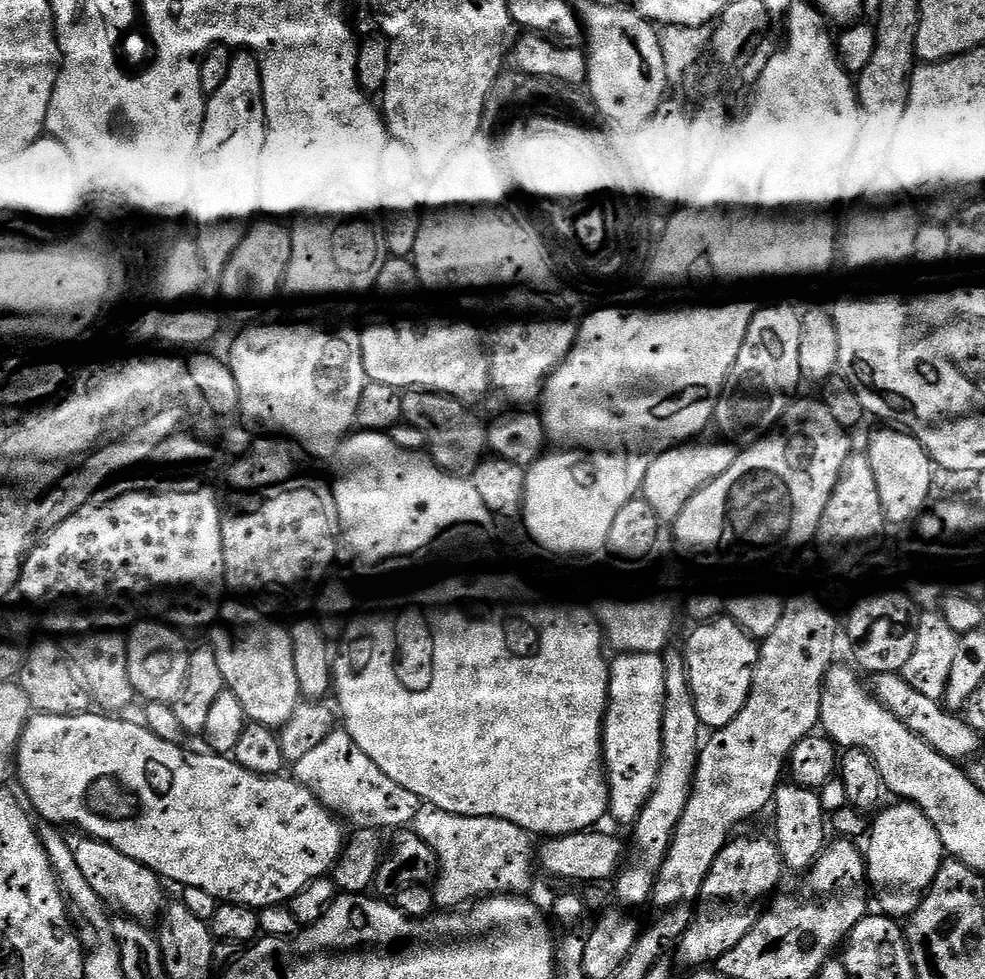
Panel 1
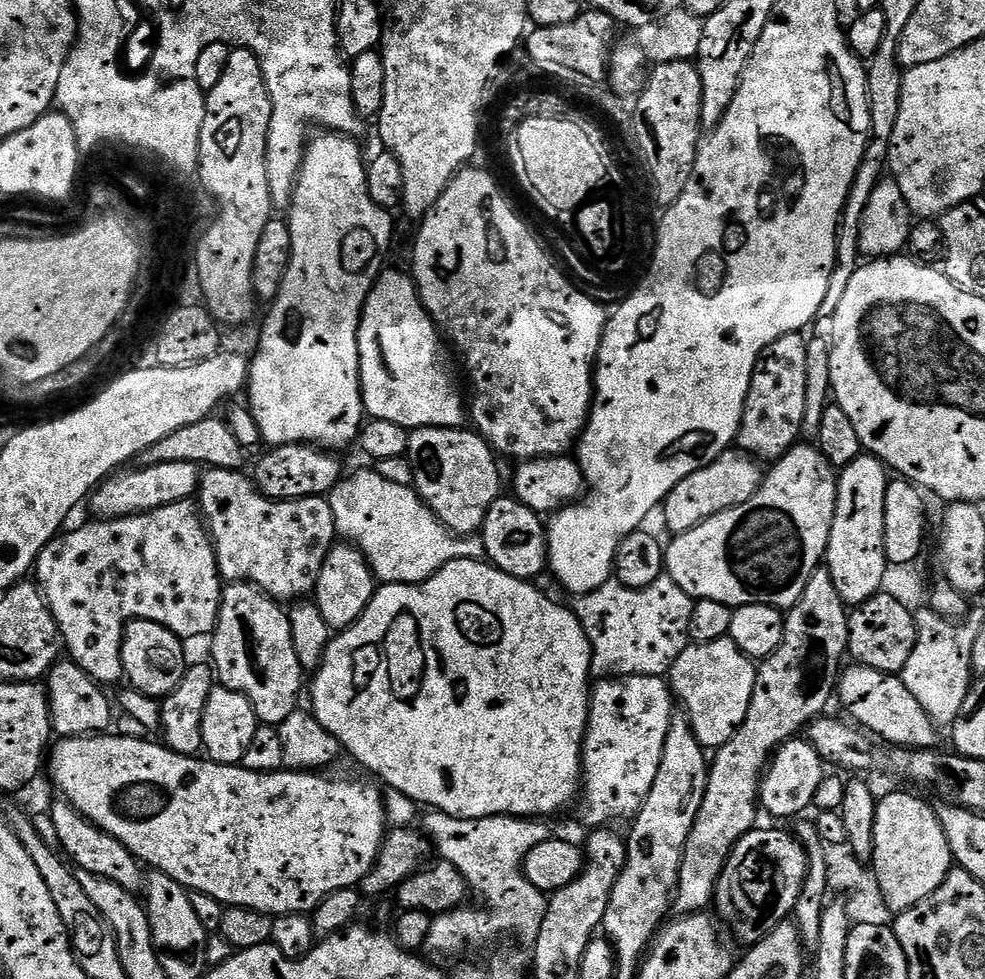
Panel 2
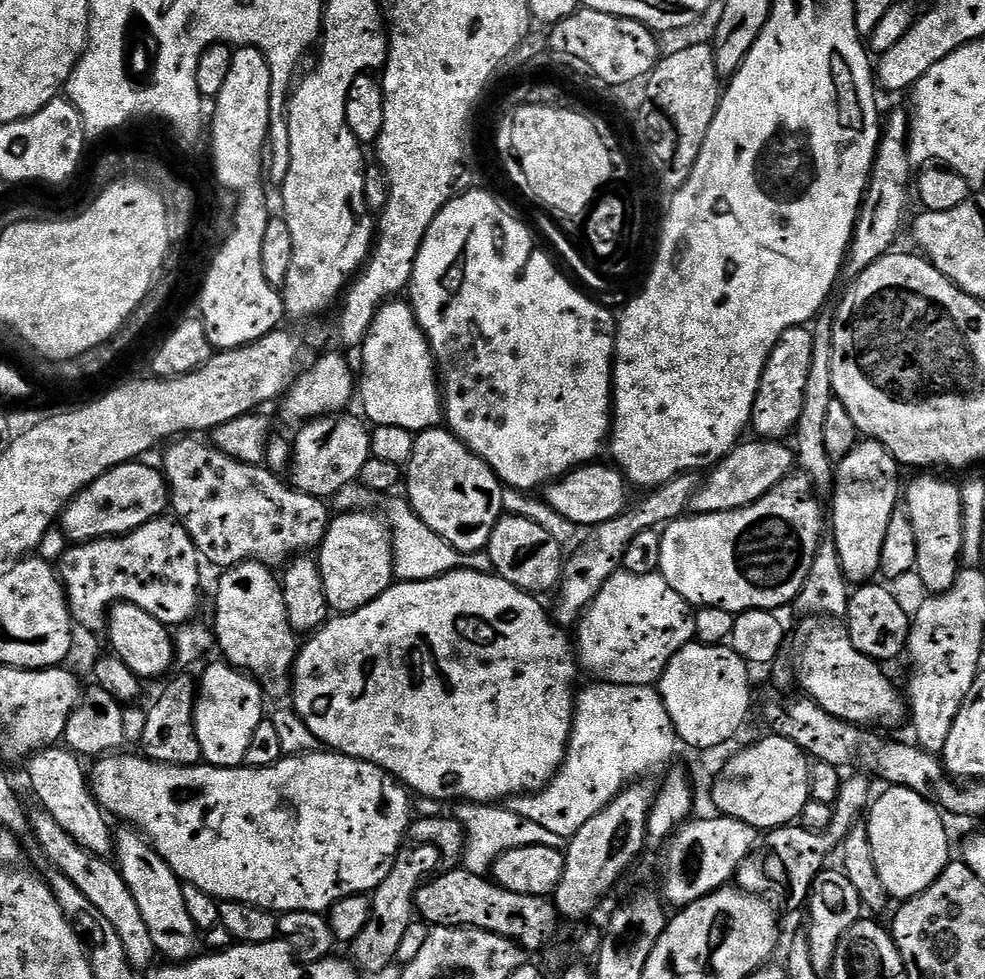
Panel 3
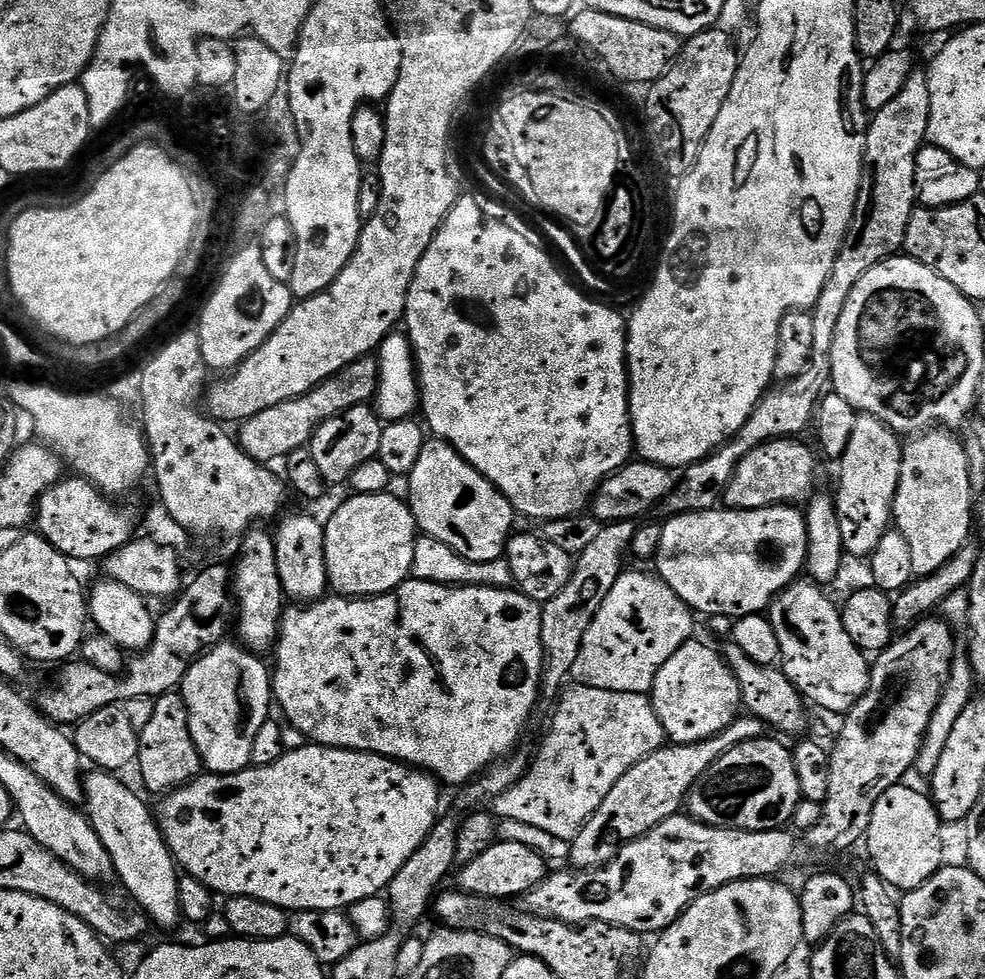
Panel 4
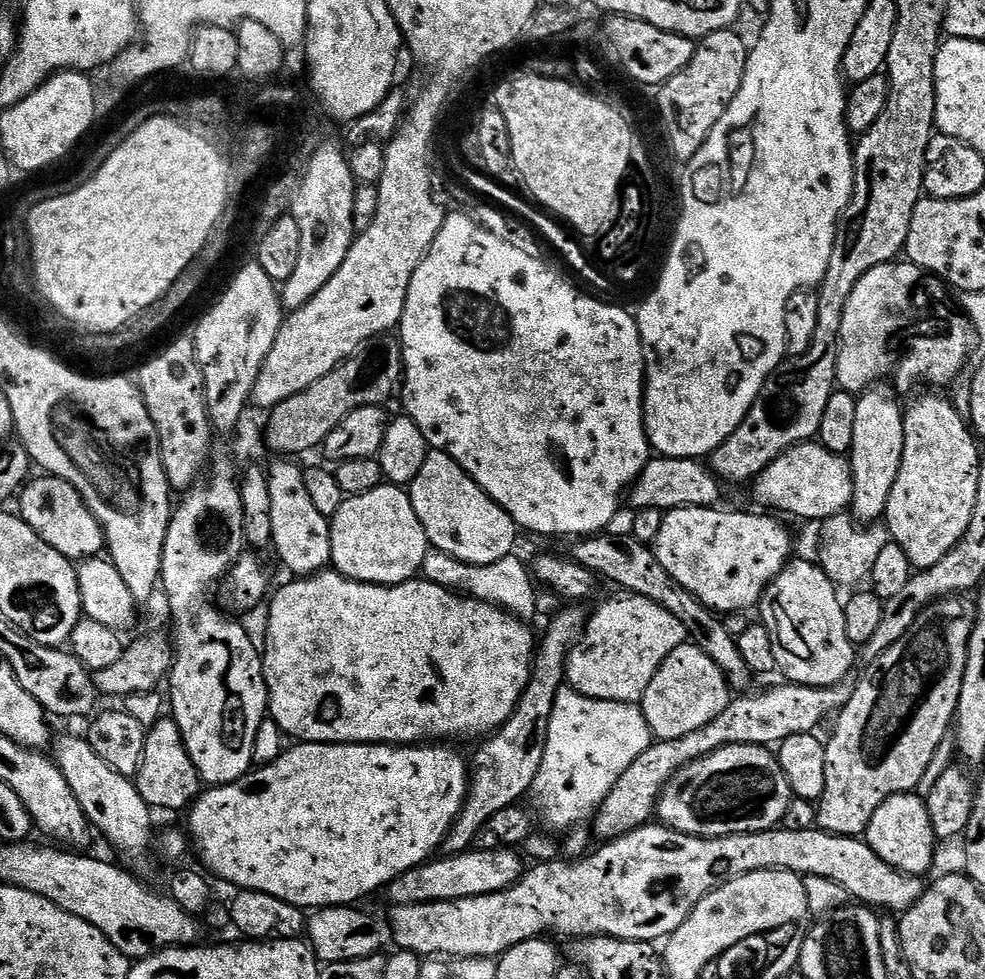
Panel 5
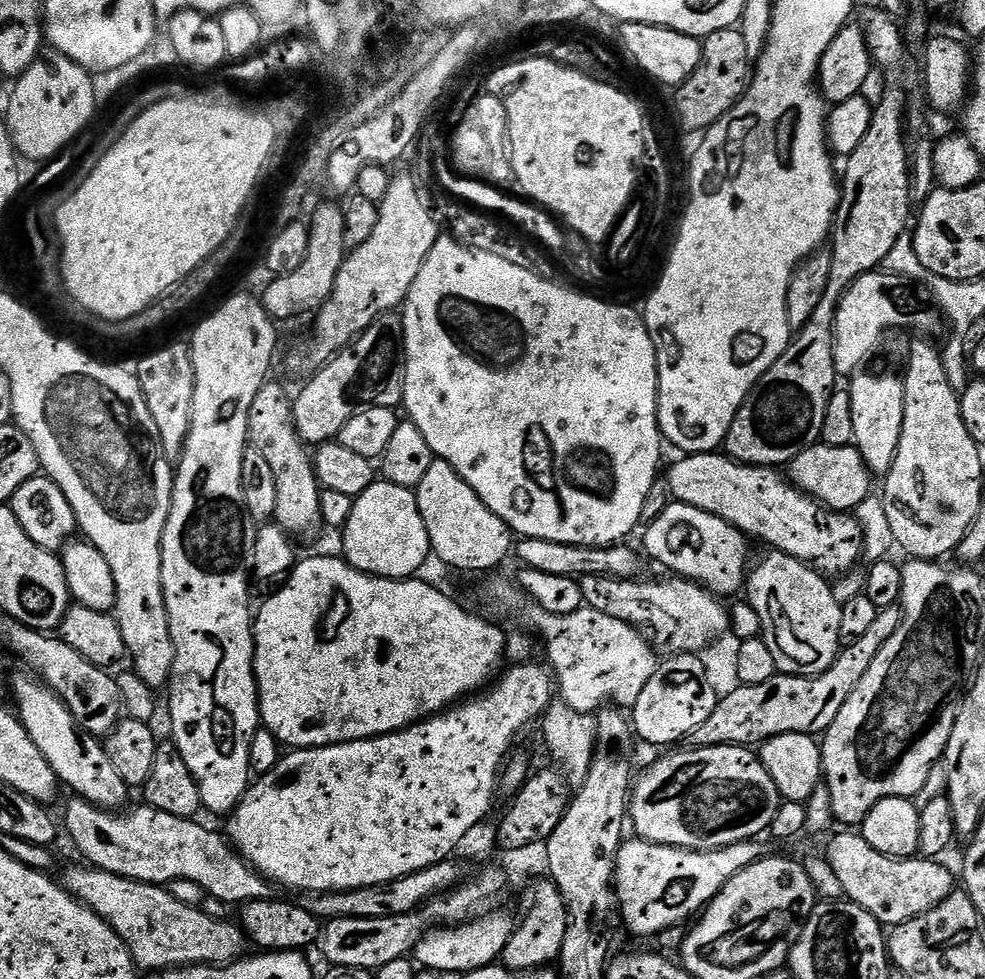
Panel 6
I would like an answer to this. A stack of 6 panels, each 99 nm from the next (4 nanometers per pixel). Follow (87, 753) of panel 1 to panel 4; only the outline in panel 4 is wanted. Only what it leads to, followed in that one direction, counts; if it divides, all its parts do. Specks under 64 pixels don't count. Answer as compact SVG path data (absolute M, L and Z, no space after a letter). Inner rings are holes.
M305 743L303 748L285 751L278 762L270 766L257 768L249 766L240 772L217 776L215 774L201 774L181 788L173 788L163 797L158 808L158 823L160 833L163 834L172 858L187 875L198 878L213 894L224 898L245 896L258 898L262 902L270 902L274 906L283 908L289 913L305 912L306 910L334 910L335 912L351 908L354 902L362 902L362 898L379 896L387 889L388 883L402 870L402 866L426 842L430 830L438 817L440 809L441 785L429 773L402 764L390 756L379 756L373 752L351 752L348 748L326 748L322 744Z

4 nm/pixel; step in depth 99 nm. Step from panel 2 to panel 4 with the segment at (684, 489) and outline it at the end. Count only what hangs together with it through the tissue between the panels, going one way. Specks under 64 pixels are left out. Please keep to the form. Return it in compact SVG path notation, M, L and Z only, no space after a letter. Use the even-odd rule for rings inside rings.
M800 438L771 440L746 454L734 470L734 478L724 491L723 503L737 512L769 508L775 504L799 505L813 495L816 484L817 453L807 448Z

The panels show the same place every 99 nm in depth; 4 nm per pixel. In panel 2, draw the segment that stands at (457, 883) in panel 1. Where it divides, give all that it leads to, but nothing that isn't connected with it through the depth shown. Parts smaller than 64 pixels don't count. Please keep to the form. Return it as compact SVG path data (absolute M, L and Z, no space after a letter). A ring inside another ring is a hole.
M435 810L425 811L423 831L434 841L435 851L439 859L450 862L450 866L458 866L462 878L468 883L469 889L476 892L489 904L488 909L468 908L461 906L453 912L441 912L432 916L430 934L426 938L424 948L432 951L434 955L441 956L444 960L459 961L464 951L476 952L487 944L495 942L499 936L507 932L517 932L528 946L535 945L538 938L538 930L542 930L542 918L546 918L549 897L530 878L524 876L524 859L534 846L550 839L547 823L536 818L525 818L522 816L491 816L490 818L478 818L467 820L466 818L454 818L445 812Z

